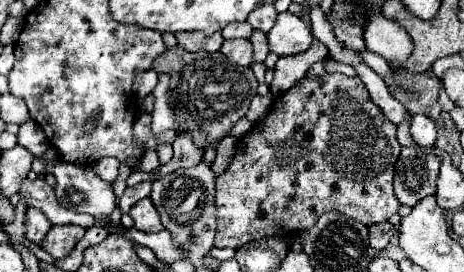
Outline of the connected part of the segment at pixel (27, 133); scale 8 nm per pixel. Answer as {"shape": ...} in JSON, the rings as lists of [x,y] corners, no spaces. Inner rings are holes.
{"shape":[[[29,121],[29,123],[21,125],[17,139],[19,139],[19,145],[27,147],[35,157],[41,157],[45,153],[45,149],[47,149],[45,133],[35,121]]]}

